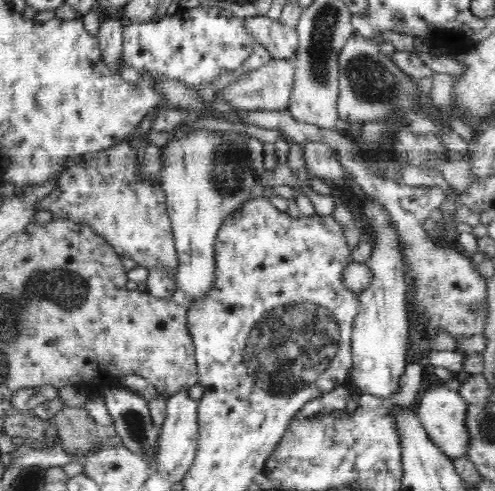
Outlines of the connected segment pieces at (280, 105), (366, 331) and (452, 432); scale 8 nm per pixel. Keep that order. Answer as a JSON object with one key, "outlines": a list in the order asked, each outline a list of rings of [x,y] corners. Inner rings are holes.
{"outlines":[[[[270,59],[259,68],[244,73],[218,92],[221,92],[223,98],[235,109],[263,111],[288,108],[294,73],[295,59]]],[[[375,199],[363,205],[363,213],[370,221],[376,236],[372,256],[367,265],[372,269],[370,286],[358,295],[358,314],[351,336],[352,372],[350,379],[359,393],[372,394],[379,399],[392,399],[401,388],[408,350],[408,308],[406,308],[406,280],[404,259],[398,243],[397,227],[388,221],[389,214]]],[[[442,381],[436,382],[434,386],[430,386],[416,408],[417,416],[419,417],[422,427],[428,437],[438,446],[442,453],[448,456],[451,460],[457,458],[468,458],[468,431],[466,428],[466,416],[468,416],[468,403],[462,399],[458,392],[447,388]]]]}

